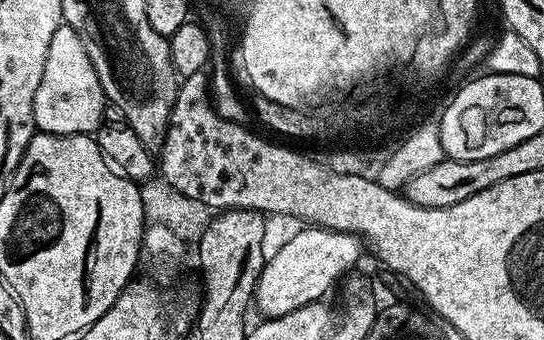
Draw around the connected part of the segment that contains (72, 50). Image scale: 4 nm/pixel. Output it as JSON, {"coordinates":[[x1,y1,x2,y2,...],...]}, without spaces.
{"coordinates":[[62,22,59,30,51,37,51,47,47,49,47,66,43,66,43,82,39,82,39,90,35,90,35,106,33,122,37,132,50,132,56,136,84,136,96,133,106,119,107,101,105,91,99,82,99,74,95,74,95,66,83,46,83,38,69,24]]}

